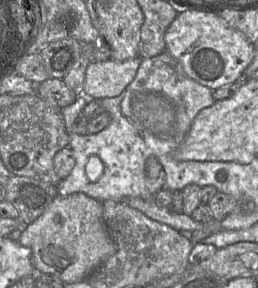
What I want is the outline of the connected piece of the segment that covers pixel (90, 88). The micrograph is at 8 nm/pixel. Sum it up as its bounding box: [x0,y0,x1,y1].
[84,57,140,99]

